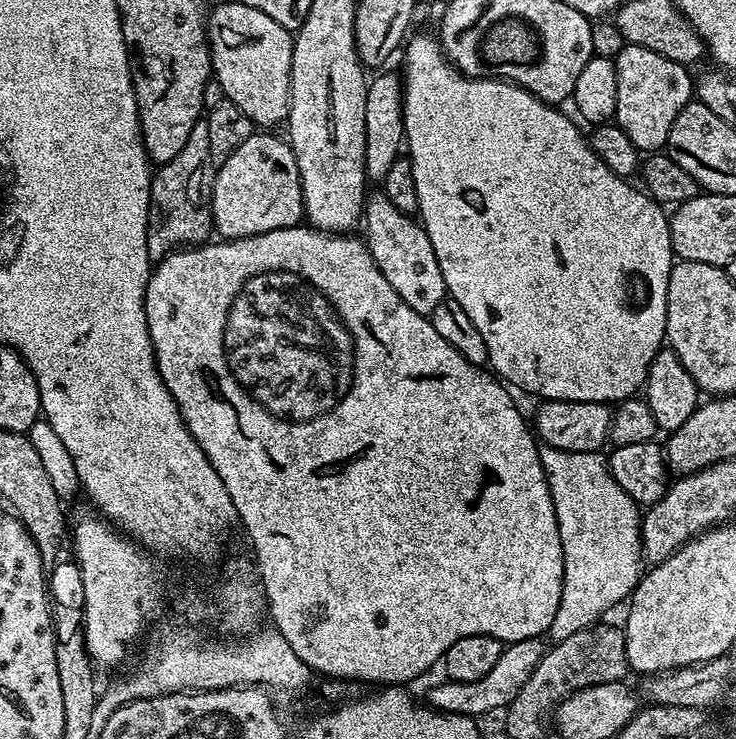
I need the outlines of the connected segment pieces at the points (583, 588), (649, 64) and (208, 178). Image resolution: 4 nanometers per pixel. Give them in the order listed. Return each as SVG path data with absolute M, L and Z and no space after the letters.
M547 446L540 449L542 470L546 474L547 499L554 502L554 514L558 522L558 538L562 538L564 577L562 578L562 602L558 602L558 614L548 627L547 635L553 641L565 640L583 628L597 623L615 604L623 605L631 597L642 575L644 550L640 547L641 505L632 499L612 477L608 461L600 452L567 452Z
M625 44L624 49L616 55L616 73L618 74L618 106L614 122L624 131L626 138L634 142L637 150L644 154L652 154L663 149L668 143L670 126L674 126L674 118L687 106L694 96L694 76L689 69L678 62L670 62L670 58L662 58L662 54L654 54L654 50L646 50L646 46Z
M198 122L190 130L186 146L152 173L146 226L149 261L159 262L181 246L199 246L213 235L212 183L216 170L217 165L210 154L210 130L207 123Z

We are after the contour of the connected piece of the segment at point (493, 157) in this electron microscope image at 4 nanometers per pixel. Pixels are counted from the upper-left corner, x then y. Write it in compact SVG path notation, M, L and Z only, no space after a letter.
M435 35L414 36L402 48L402 87L406 156L412 161L414 186L418 189L418 220L430 238L430 246L434 246L434 258L438 258L447 295L466 310L466 318L474 322L478 334L482 334L482 342L486 342L487 367L505 385L533 392L544 400L577 400L612 406L635 397L643 389L650 362L666 340L666 302L674 263L669 213L647 191L636 189L625 177L614 174L614 170L598 158L589 137L580 133L581 125L560 112L564 110L540 100L511 80L462 76L444 55Z

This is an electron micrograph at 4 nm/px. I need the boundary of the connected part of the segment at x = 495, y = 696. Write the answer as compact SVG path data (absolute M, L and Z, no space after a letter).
M537 638L507 645L490 674L478 678L478 682L454 682L445 679L444 684L436 684L429 690L427 703L440 712L453 712L473 718L481 718L480 716L494 711L495 708L507 709L510 701L522 690L522 686L526 686L526 678L534 674L534 666L538 666L538 662L544 657L544 642L543 639Z

